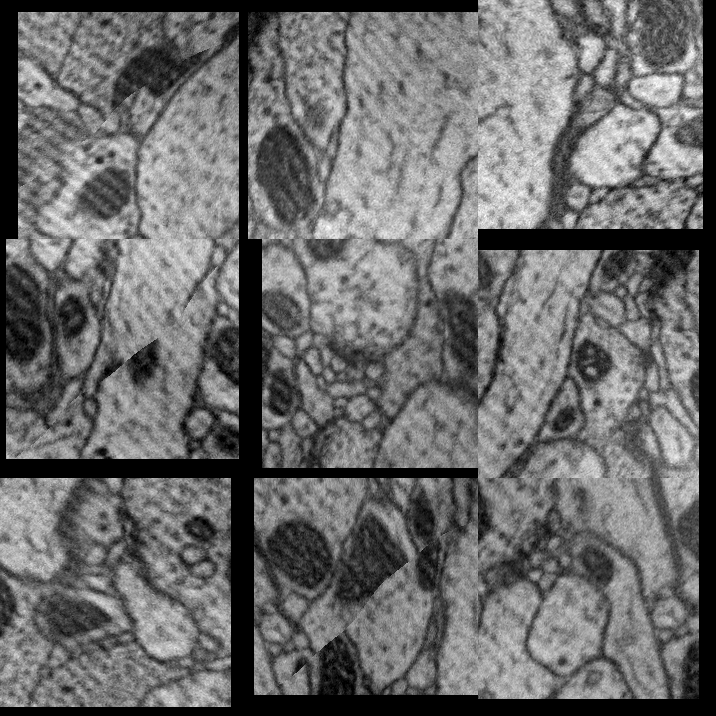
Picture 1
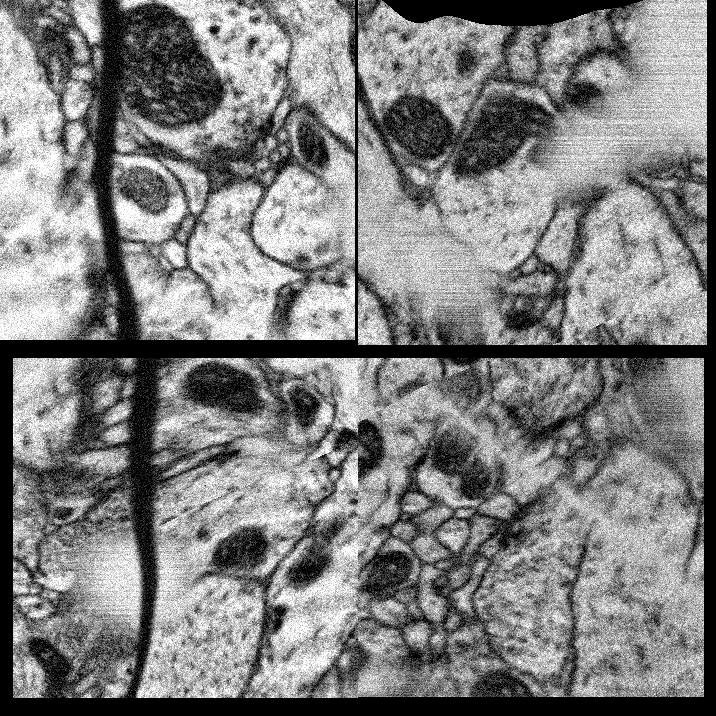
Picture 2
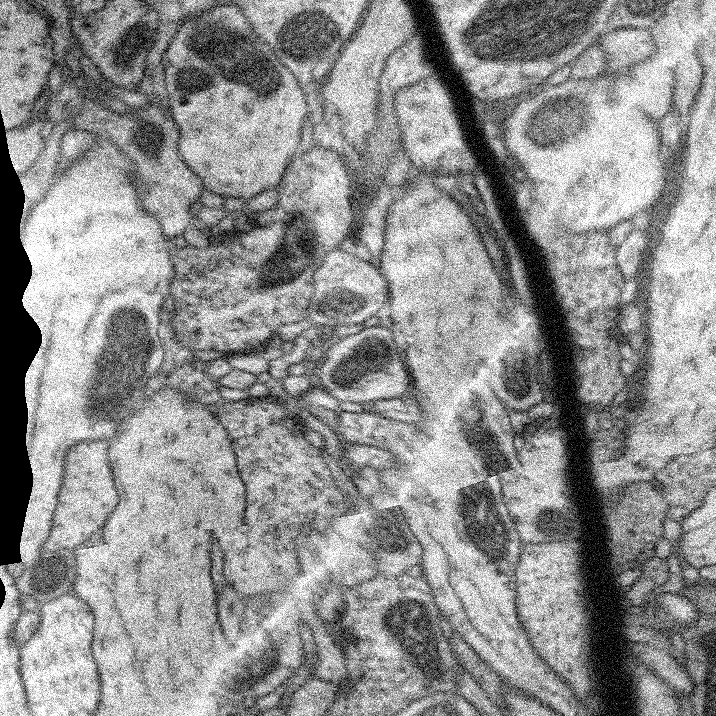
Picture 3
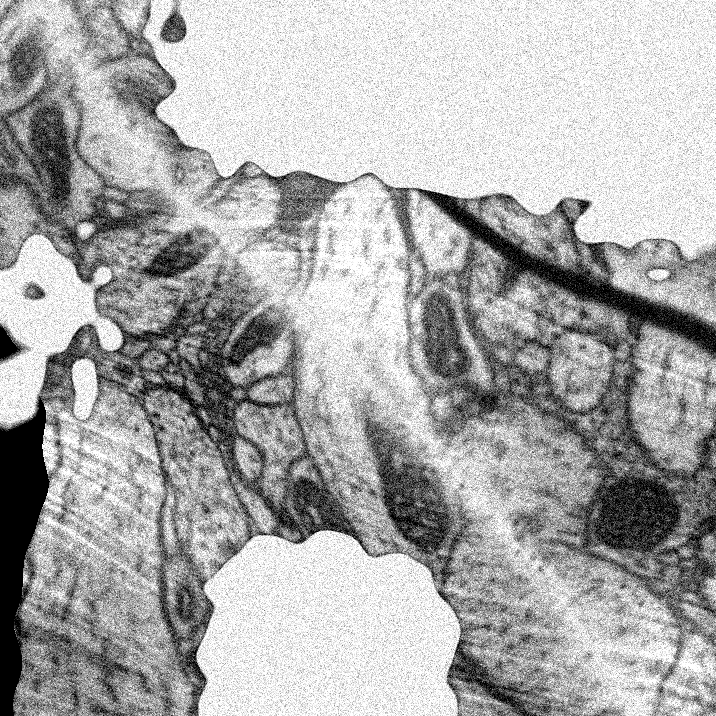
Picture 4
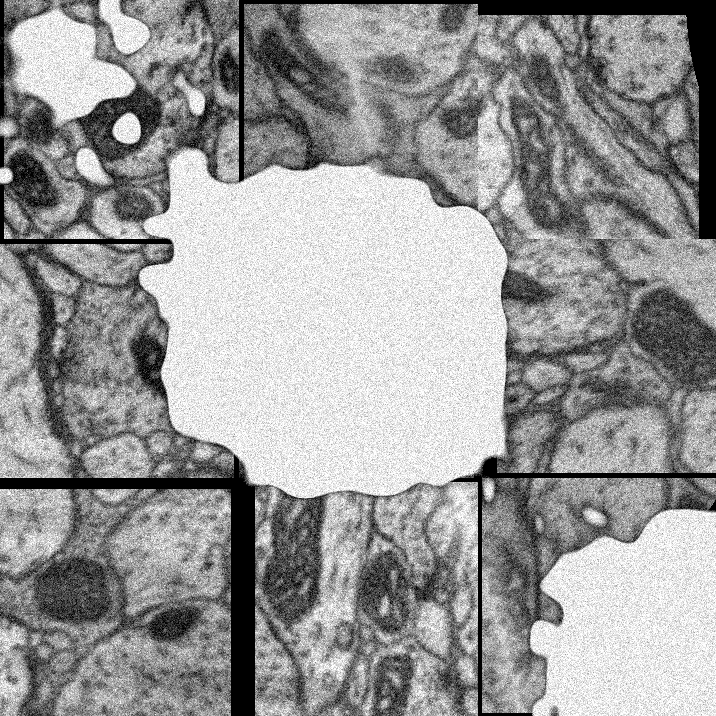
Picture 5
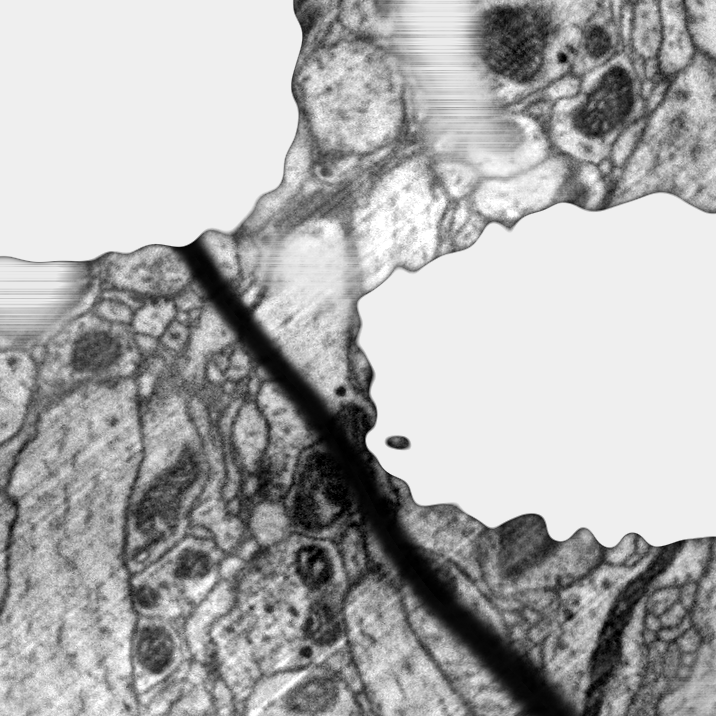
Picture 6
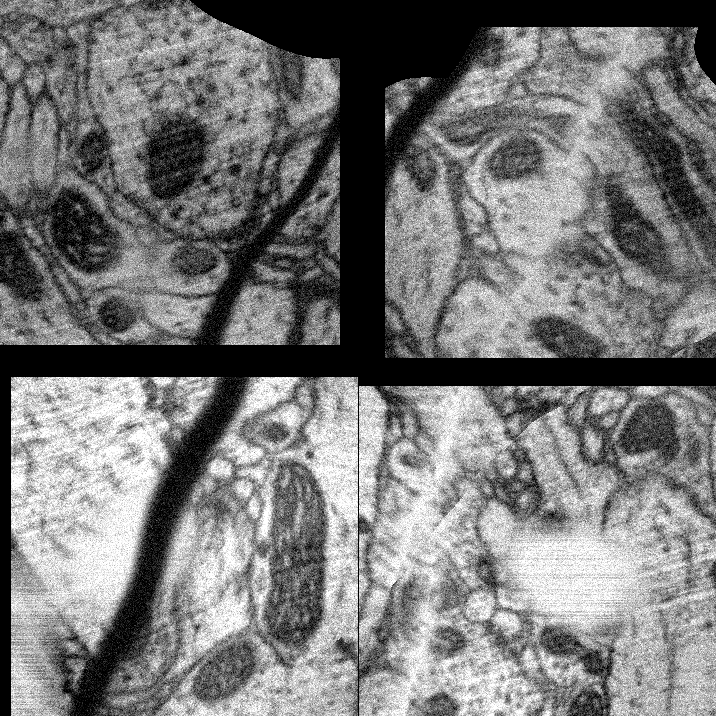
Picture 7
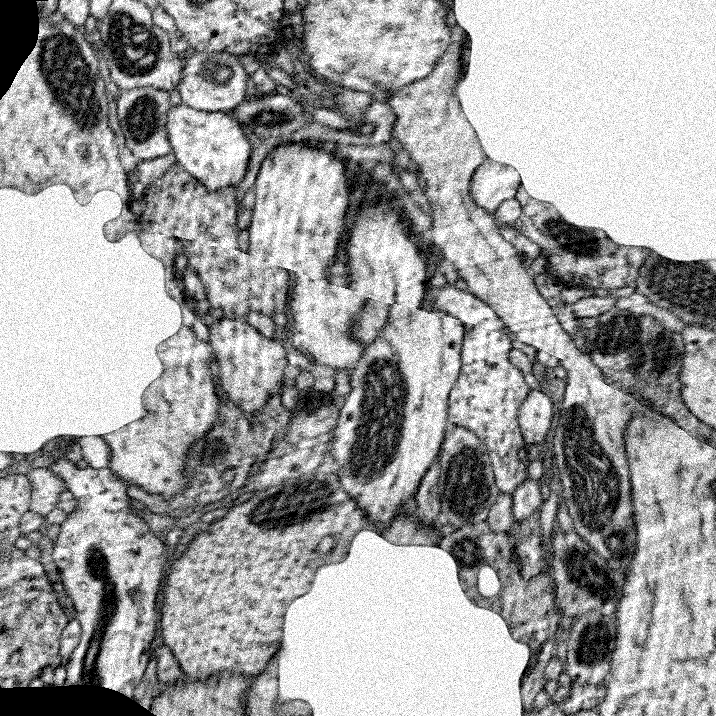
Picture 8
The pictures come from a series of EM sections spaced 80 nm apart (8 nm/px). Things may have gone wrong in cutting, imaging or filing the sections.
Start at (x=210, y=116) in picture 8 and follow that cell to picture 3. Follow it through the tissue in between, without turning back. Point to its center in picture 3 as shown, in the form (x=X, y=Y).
(x=625, y=170)

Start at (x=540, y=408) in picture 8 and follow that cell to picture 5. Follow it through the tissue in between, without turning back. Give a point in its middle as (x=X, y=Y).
(x=441, y=529)

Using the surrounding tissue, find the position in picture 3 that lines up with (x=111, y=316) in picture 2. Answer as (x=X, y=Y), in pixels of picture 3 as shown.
(x=638, y=277)

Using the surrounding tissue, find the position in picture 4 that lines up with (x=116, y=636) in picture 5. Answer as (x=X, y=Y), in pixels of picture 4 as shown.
(x=595, y=563)

